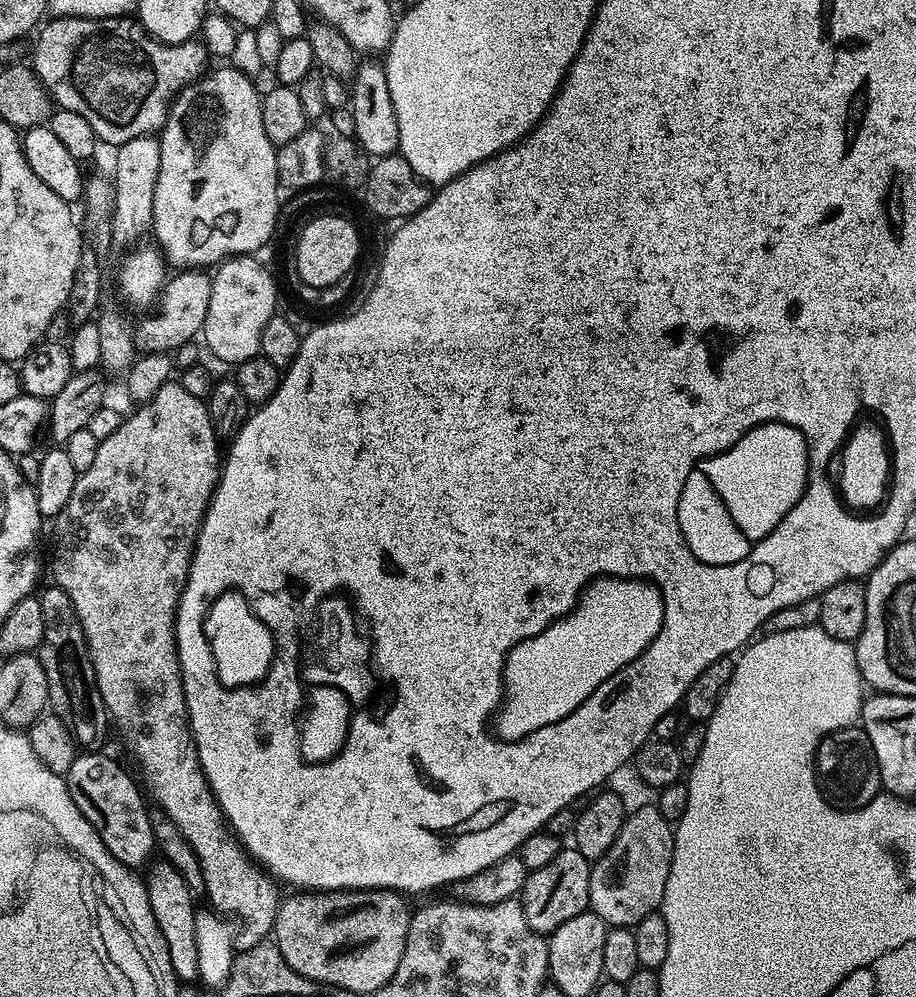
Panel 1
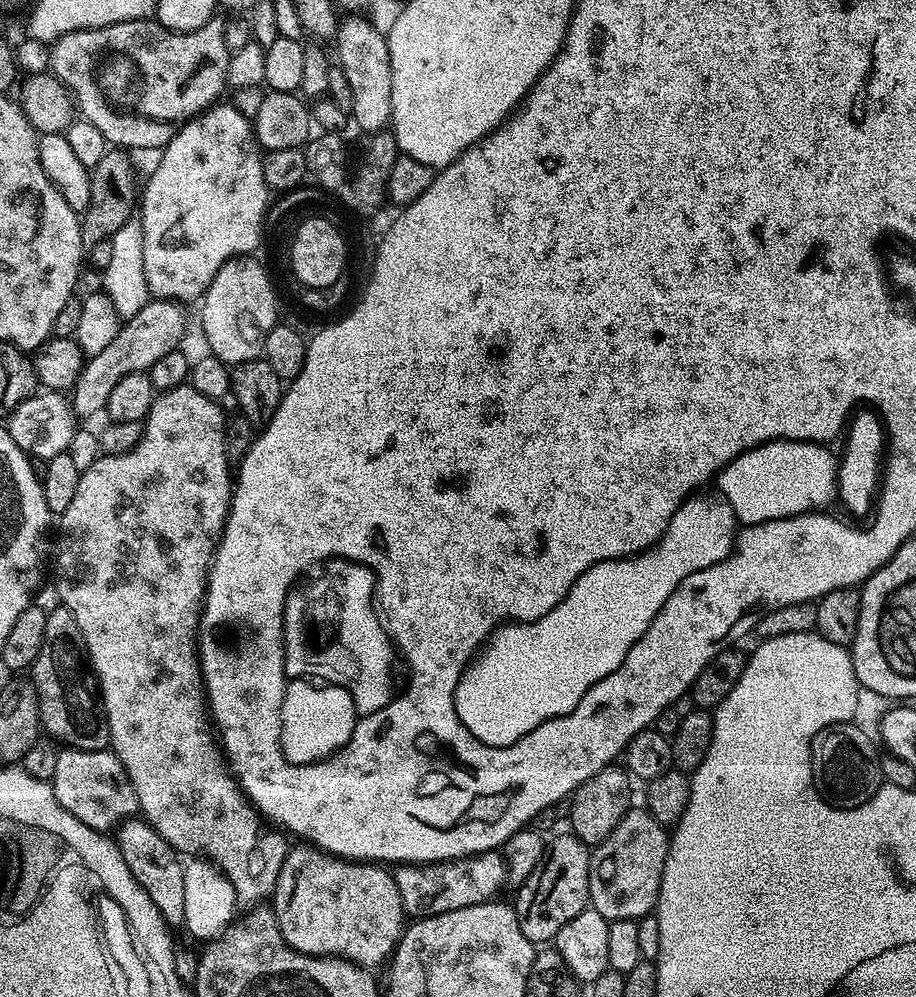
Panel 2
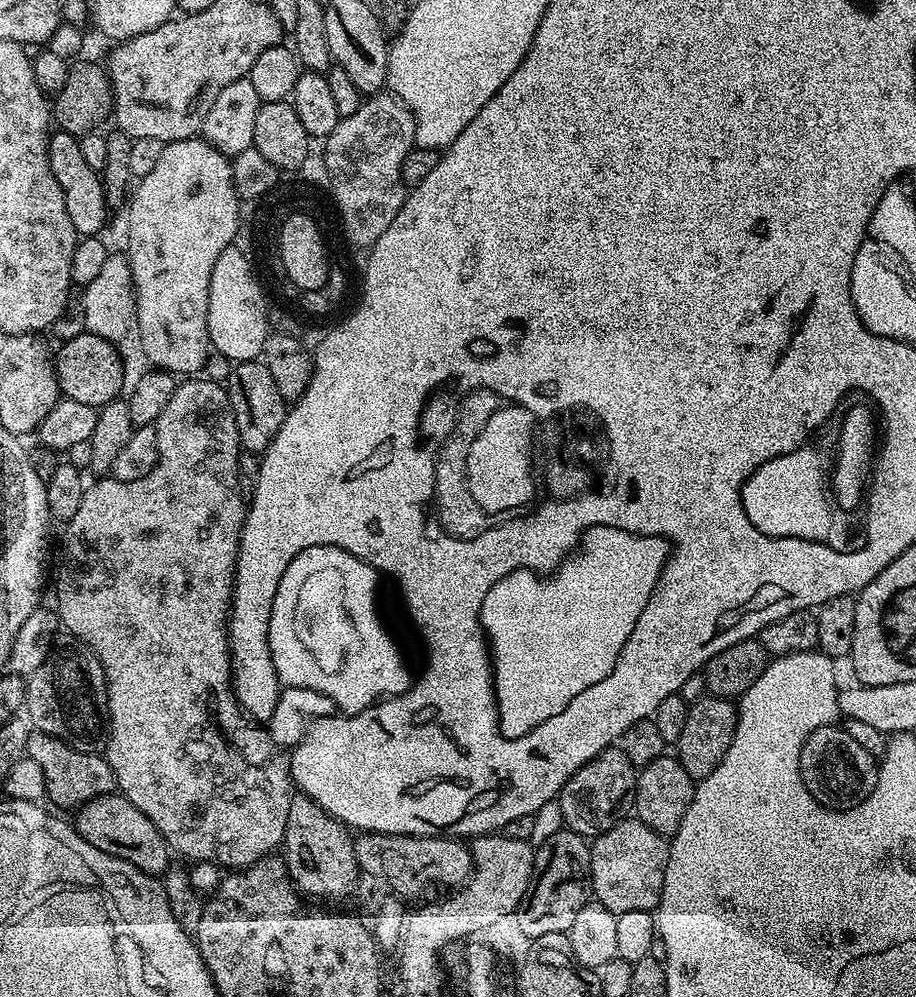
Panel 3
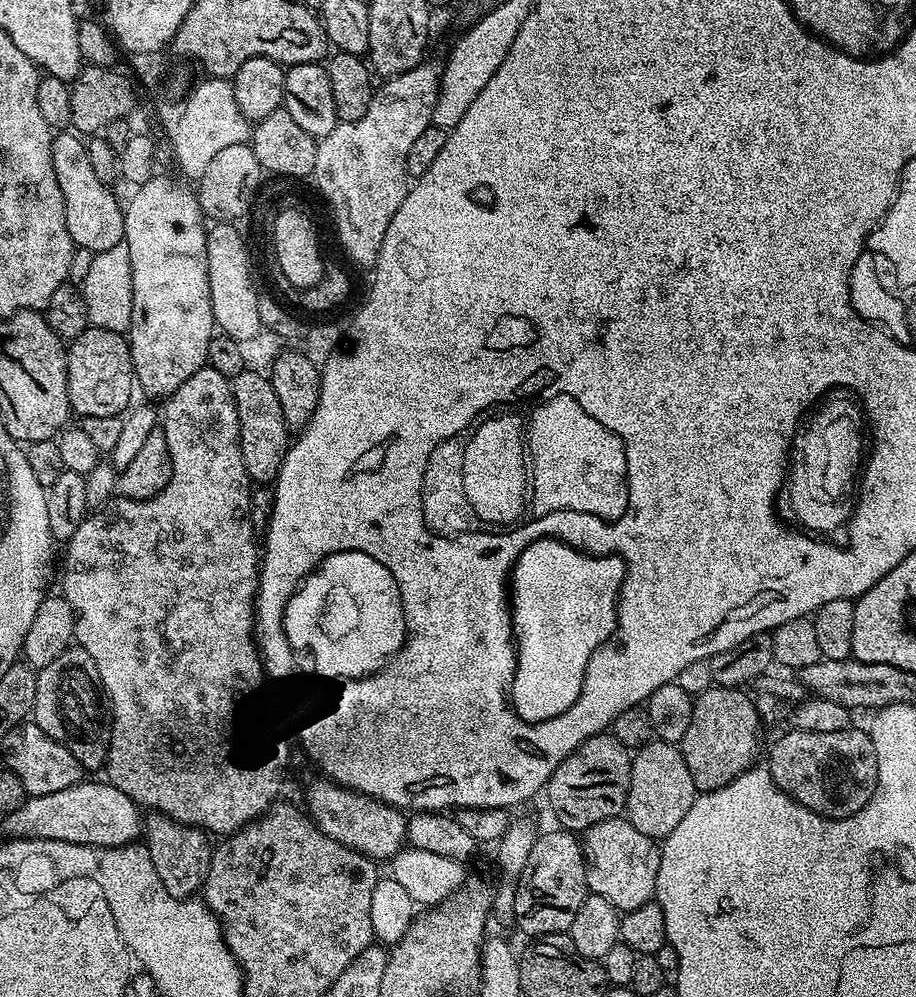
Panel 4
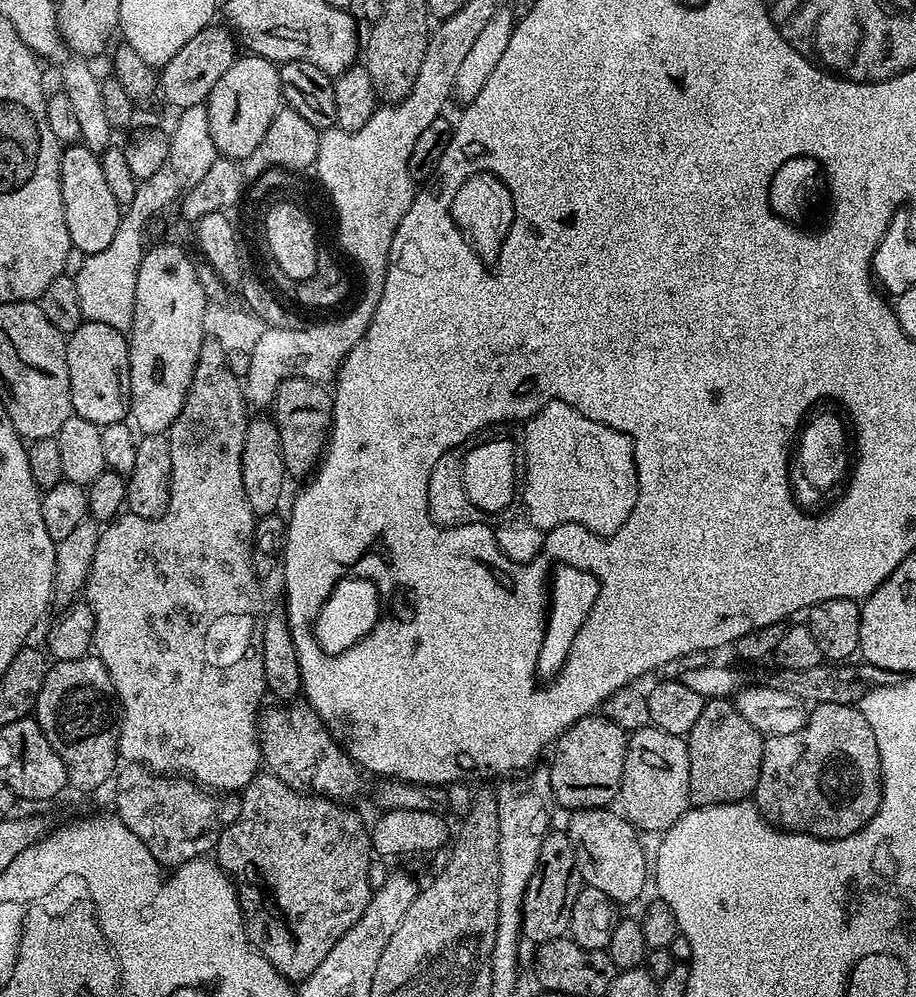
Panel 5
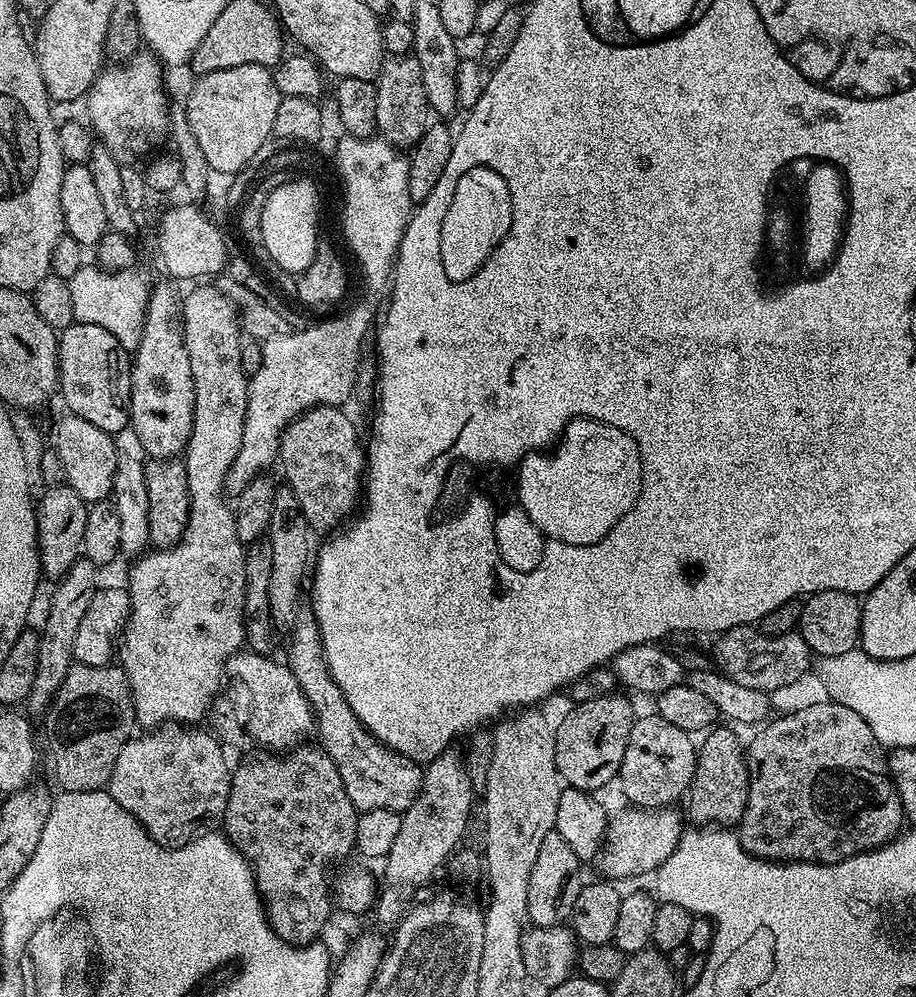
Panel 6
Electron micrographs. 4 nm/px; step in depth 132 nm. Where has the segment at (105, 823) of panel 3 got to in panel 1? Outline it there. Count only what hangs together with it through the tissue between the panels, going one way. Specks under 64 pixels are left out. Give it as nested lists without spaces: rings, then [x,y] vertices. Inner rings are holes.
[[[157,859],[147,869],[147,872],[146,883],[150,898],[150,910],[154,910],[154,922],[158,922],[158,930],[162,930],[162,938],[166,938],[170,966],[174,970],[177,981],[195,981],[199,977],[197,943],[195,941],[195,926],[198,921],[197,901],[186,886],[182,874],[178,874],[178,870],[174,870],[174,866],[170,866],[167,860]]]

